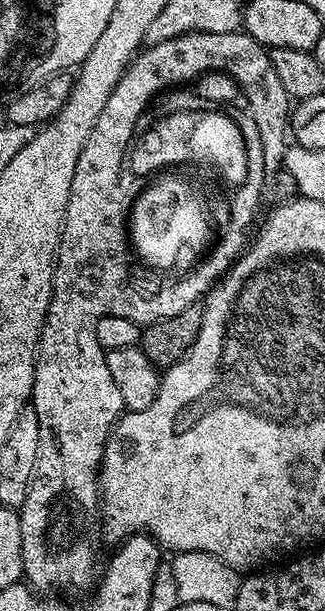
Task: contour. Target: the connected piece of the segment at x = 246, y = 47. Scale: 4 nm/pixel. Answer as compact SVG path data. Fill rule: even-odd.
M194 30L172 40L147 45L135 57L112 96L108 96L108 104L104 104L104 112L100 112L76 160L54 264L54 294L38 338L34 363L32 408L40 424L40 452L36 456L28 500L24 500L20 508L24 578L35 591L58 592L54 590L66 590L70 585L89 591L96 582L94 550L86 545L96 541L98 534L100 538L98 475L110 431L124 413L120 391L108 373L106 351L100 340L96 340L96 324L109 314L131 318L143 328L156 320L167 319L168 315L162 314L162 294L174 290L173 279L161 279L163 277L149 267L130 261L130 211L126 208L126 194L118 190L118 158L130 150L134 129L146 105L149 107L167 90L185 87L202 74L214 71L228 75L242 89L248 109L260 128L262 143L267 148L285 147L292 99L284 92L276 68L272 68L270 50L252 35L238 30ZM69 530L82 545L75 574L70 567L70 546L66 543Z

